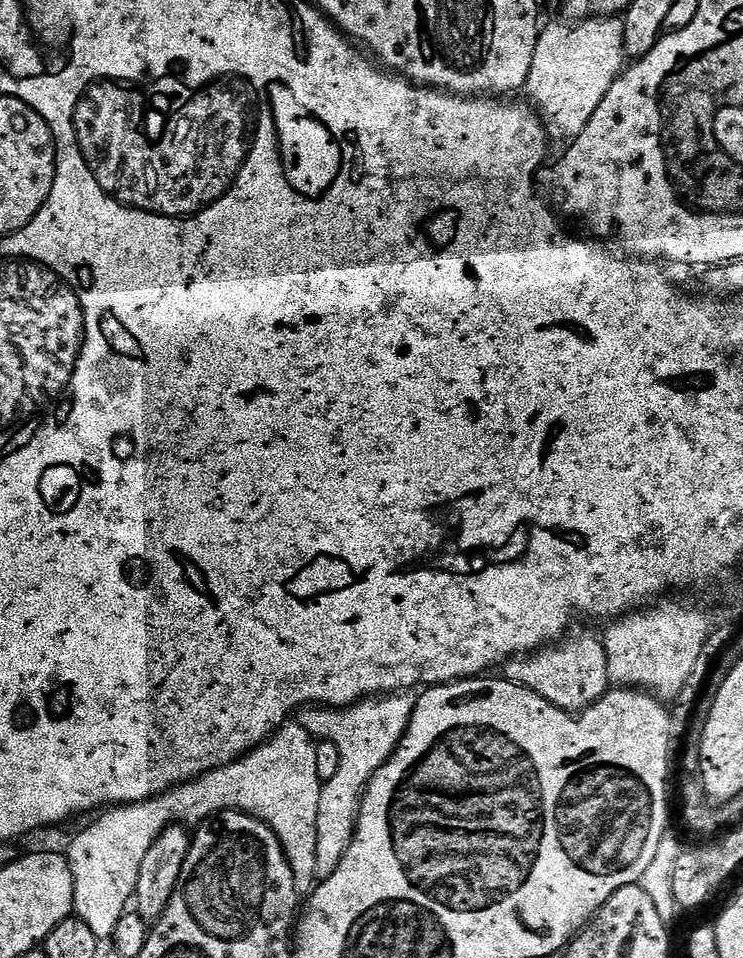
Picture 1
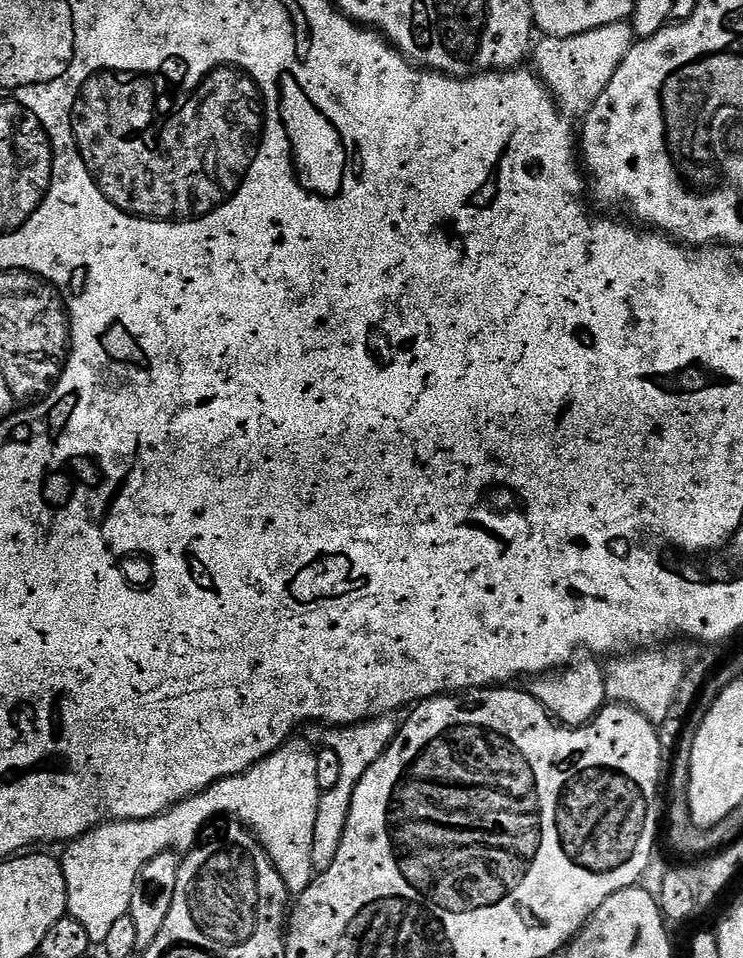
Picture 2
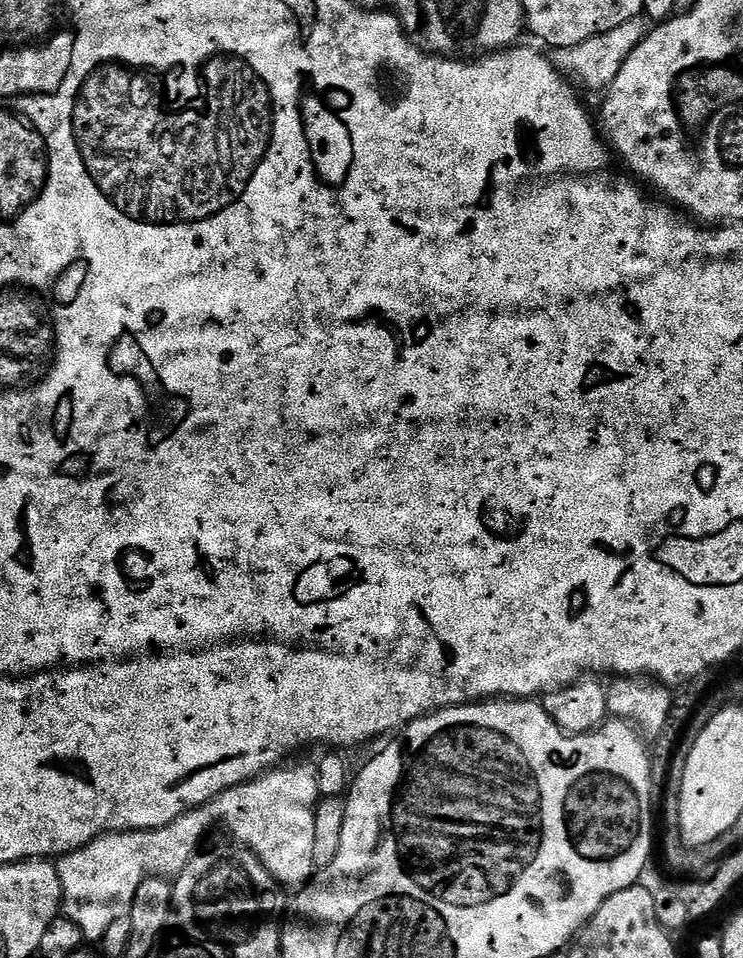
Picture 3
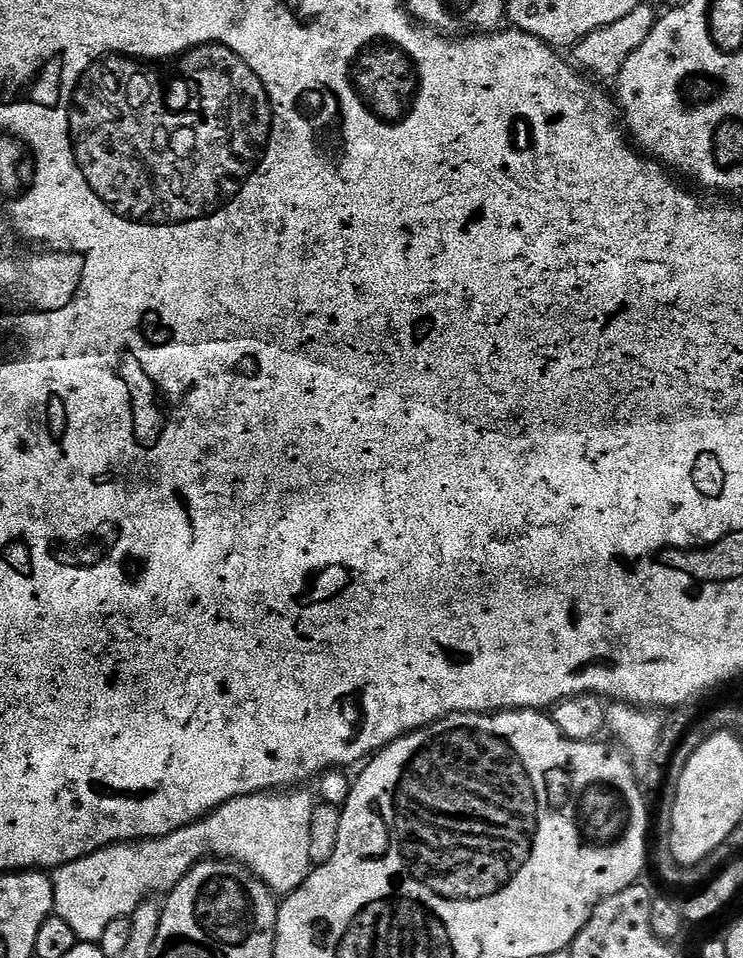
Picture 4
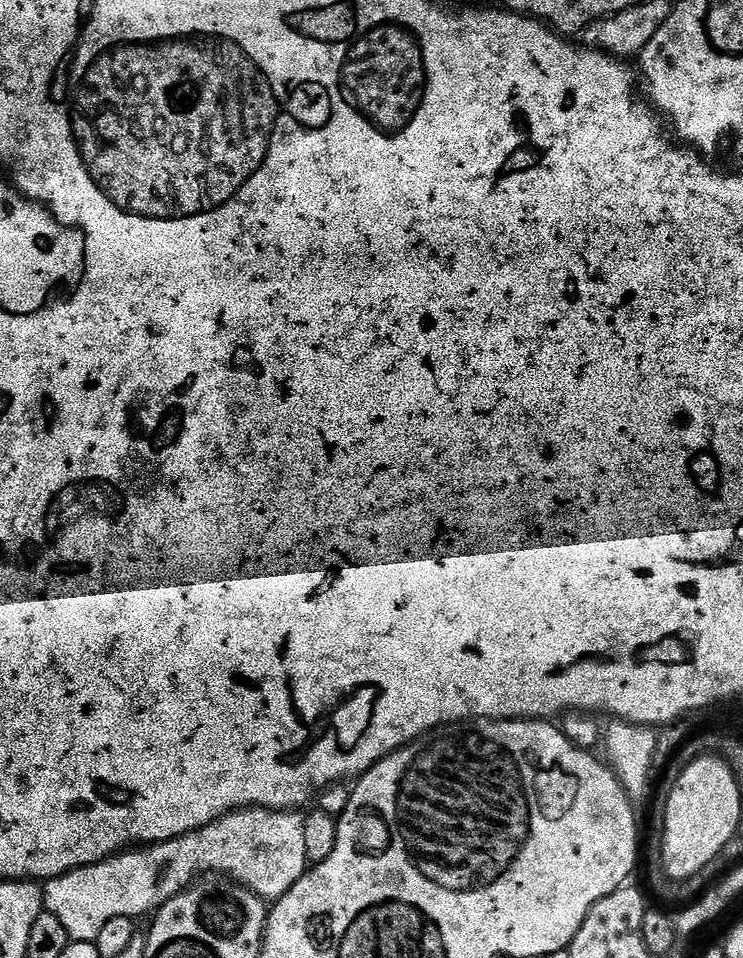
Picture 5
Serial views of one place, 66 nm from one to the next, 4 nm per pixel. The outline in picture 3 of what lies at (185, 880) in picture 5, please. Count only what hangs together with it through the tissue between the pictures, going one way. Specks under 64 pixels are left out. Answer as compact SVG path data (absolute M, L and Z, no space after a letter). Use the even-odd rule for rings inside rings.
M292 764L287 766L277 766L272 769L271 772L264 772L260 776L255 776L250 782L245 784L239 784L234 786L230 790L226 790L222 794L215 796L210 802L203 804L201 808L192 808L186 814L182 814L178 818L174 818L174 822L170 822L166 826L161 828L152 828L148 832L108 832L104 836L99 836L97 840L91 840L86 846L82 846L78 850L73 852L67 852L65 856L59 857L55 861L56 873L58 874L58 882L62 886L62 894L64 895L62 901L63 915L70 918L70 922L74 922L78 926L78 930L82 930L85 941L98 942L102 938L102 934L106 934L106 929L117 920L128 915L128 911L132 908L134 902L134 894L138 894L138 886L142 886L142 882L148 879L149 876L159 876L161 878L175 878L180 875L180 871L192 861L193 856L197 852L201 851L202 845L200 844L204 840L204 835L212 828L212 823L215 820L221 820L226 827L232 831L231 839L235 843L248 848L251 852L257 856L262 862L262 866L266 866L266 870L274 879L280 883L280 887L285 890L299 890L312 879L317 869L330 866L330 862L334 862L334 854L338 854L338 846L342 842L342 822L344 821L344 800L340 798L324 798L322 799L320 791L318 790L318 782L316 781L316 769L309 766L308 768L304 764Z

